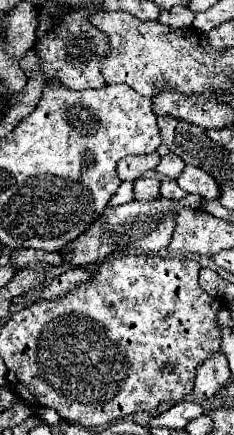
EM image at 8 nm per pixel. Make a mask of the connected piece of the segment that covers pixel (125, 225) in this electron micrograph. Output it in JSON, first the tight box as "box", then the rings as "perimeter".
{"box":[62,194,201,267],"perimeter":[[[188,194],[182,201],[170,201],[170,199],[152,199],[152,201],[130,201],[126,205],[118,207],[106,207],[100,219],[96,219],[88,231],[84,231],[80,237],[70,241],[62,251],[62,263],[70,267],[88,267],[94,263],[104,263],[110,253],[120,251],[146,251],[156,253],[160,249],[168,247],[168,239],[172,239],[174,231],[174,219],[172,209],[174,207],[194,207],[197,209],[201,198],[197,195]]]}

